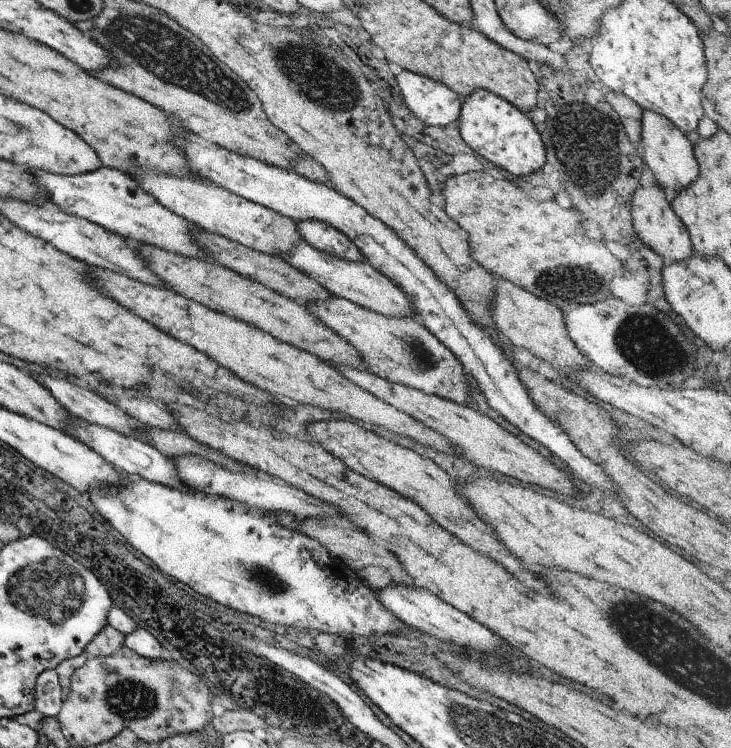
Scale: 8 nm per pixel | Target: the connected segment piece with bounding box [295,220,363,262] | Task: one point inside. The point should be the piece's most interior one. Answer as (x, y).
(323, 237)

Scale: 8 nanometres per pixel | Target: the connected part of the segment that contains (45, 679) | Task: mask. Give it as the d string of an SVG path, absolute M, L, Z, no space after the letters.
M54 669L40 672L35 679L34 709L43 717L56 716L61 710L64 696Z

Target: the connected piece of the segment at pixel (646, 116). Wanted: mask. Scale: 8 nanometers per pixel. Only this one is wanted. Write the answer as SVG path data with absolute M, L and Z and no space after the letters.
M642 110L640 122L642 162L651 170L654 184L663 190L667 198L677 194L679 190L687 188L698 174L698 164L693 156L693 147L685 137L685 134L671 124L671 120L659 116L659 112Z

